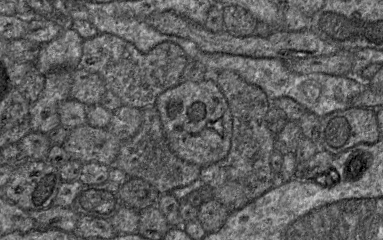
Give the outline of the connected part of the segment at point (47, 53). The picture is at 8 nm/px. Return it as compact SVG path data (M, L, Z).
M69 25L53 40L41 44L34 67L43 75L58 69L79 67L84 39Z

